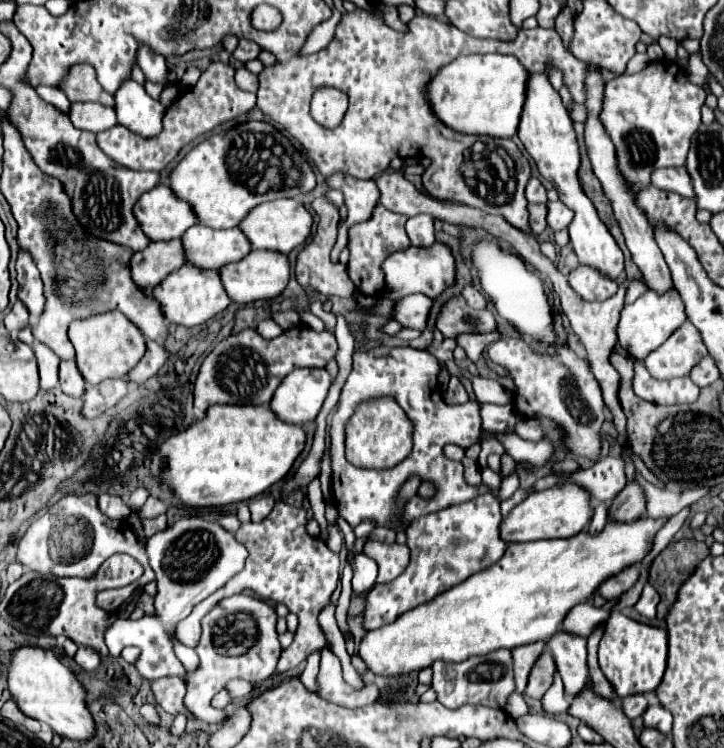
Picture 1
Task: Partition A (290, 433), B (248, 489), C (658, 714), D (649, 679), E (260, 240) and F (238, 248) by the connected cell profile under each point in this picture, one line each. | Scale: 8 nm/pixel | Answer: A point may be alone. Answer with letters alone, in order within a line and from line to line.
A B
C
D
E
F

